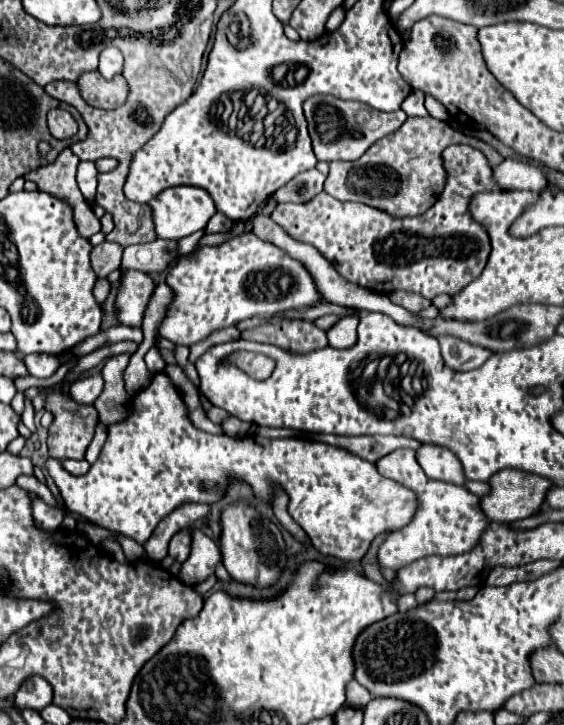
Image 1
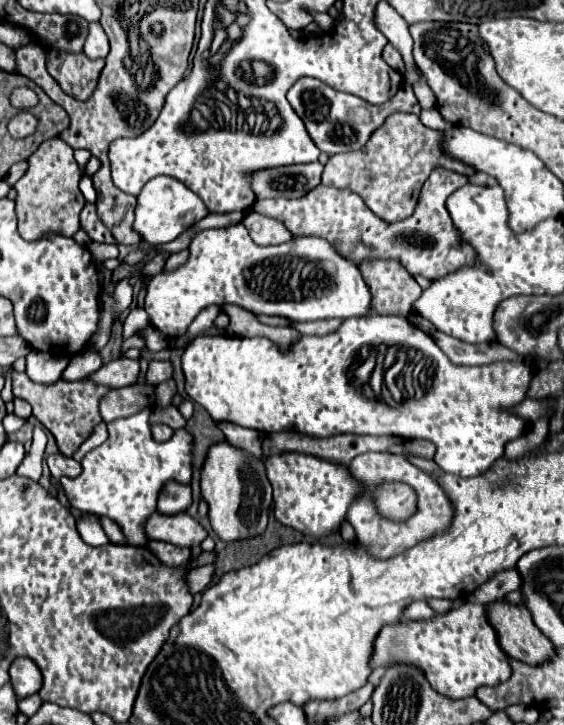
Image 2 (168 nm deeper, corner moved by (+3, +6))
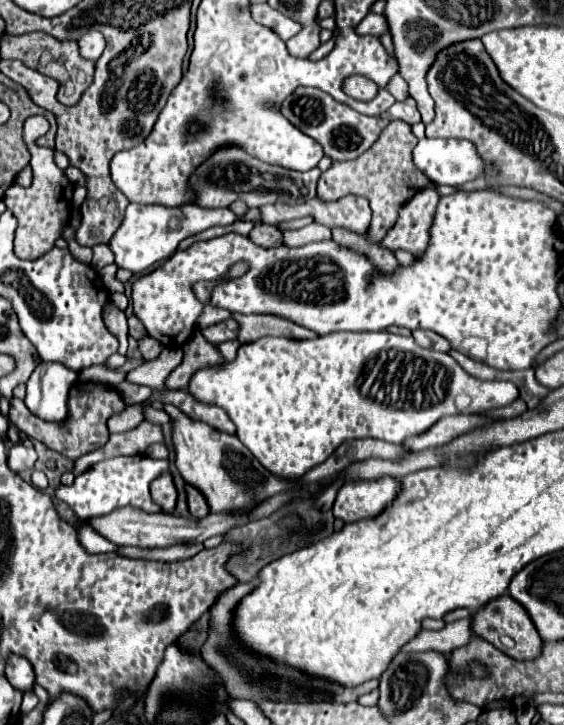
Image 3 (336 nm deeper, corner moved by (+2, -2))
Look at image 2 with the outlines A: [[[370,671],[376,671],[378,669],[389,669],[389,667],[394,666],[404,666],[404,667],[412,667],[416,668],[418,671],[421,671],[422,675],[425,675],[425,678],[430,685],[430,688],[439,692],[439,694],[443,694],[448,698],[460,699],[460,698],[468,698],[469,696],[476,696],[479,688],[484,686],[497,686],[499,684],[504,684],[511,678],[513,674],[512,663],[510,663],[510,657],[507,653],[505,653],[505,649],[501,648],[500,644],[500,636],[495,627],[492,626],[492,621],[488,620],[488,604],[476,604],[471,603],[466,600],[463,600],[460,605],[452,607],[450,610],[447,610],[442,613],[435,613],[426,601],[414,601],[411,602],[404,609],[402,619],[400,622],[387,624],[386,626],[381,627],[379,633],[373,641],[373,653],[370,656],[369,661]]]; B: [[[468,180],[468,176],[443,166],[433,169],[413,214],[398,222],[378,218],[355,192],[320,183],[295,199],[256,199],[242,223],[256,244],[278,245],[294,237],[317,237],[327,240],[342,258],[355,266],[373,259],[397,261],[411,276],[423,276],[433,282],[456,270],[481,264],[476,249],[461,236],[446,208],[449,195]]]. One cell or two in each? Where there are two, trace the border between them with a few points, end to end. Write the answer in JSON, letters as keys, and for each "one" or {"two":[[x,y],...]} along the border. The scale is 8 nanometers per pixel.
{"A":{"two":[[436,613],[424,619],[402,619]]},"B":{"two":[[252,209],[280,221],[293,237]]}}

